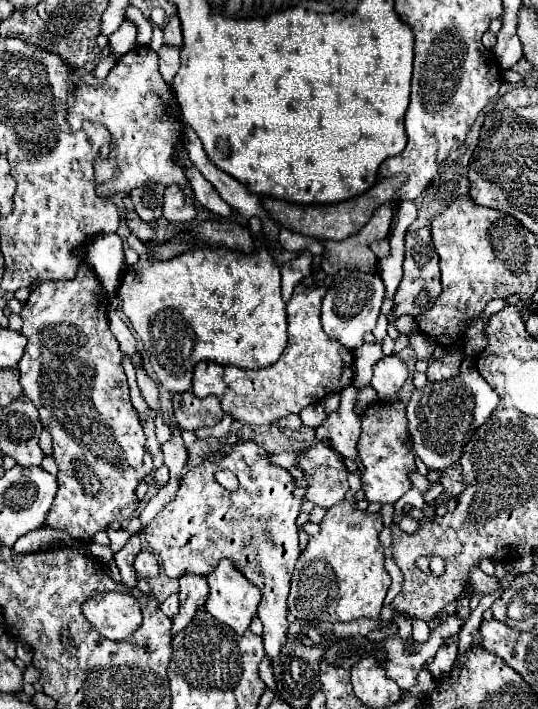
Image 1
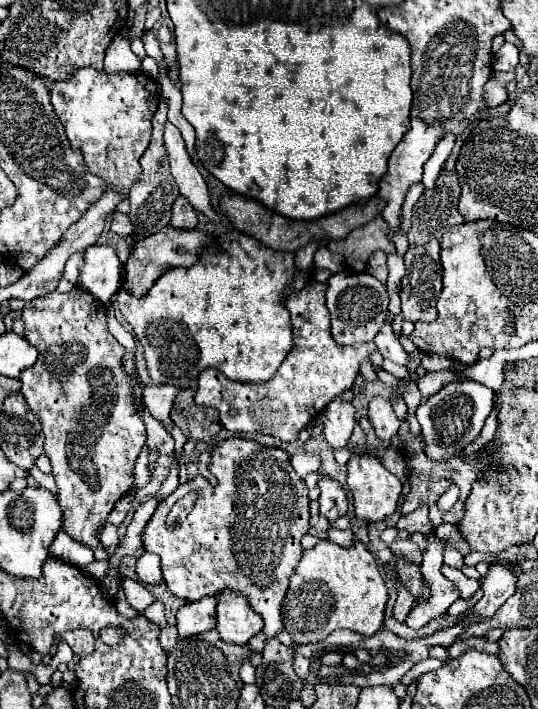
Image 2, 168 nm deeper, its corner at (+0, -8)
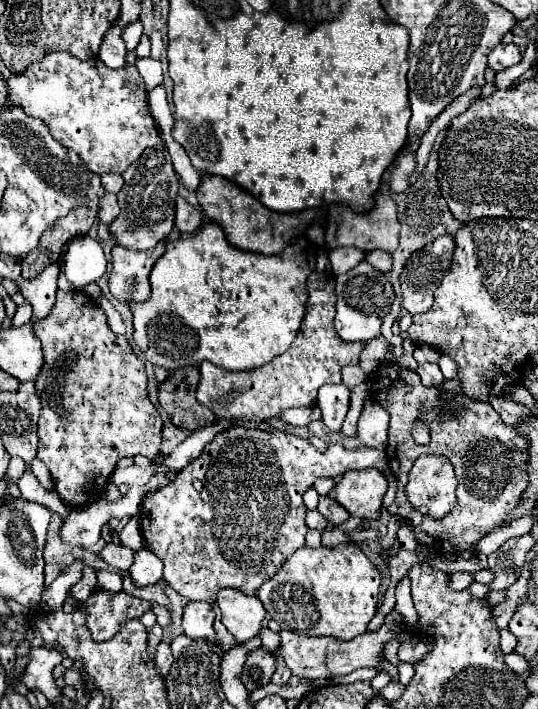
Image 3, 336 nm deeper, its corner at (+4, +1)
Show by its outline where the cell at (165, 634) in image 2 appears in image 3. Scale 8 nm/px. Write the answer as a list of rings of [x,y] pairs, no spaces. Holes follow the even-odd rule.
[[[163,640],[163,642],[157,646],[157,650],[155,650],[155,662],[157,662],[159,674],[165,678],[167,672],[169,672],[169,666],[171,666],[171,662],[173,662],[171,648],[169,648],[169,644],[167,644],[165,640]]]

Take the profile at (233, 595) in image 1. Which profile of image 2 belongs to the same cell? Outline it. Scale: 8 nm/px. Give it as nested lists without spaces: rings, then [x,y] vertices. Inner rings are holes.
[[[231,589],[217,595],[217,627],[225,643],[247,645],[253,635],[263,629],[263,619],[257,615],[249,601]]]

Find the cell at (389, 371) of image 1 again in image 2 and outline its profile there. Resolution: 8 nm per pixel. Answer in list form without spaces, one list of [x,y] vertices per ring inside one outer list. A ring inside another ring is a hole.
[[[375,397],[369,403],[367,417],[369,417],[369,421],[371,421],[373,429],[375,429],[377,439],[391,443],[393,435],[399,431],[399,425],[401,425],[401,421],[397,419],[397,415],[393,413],[391,401],[387,397]]]

